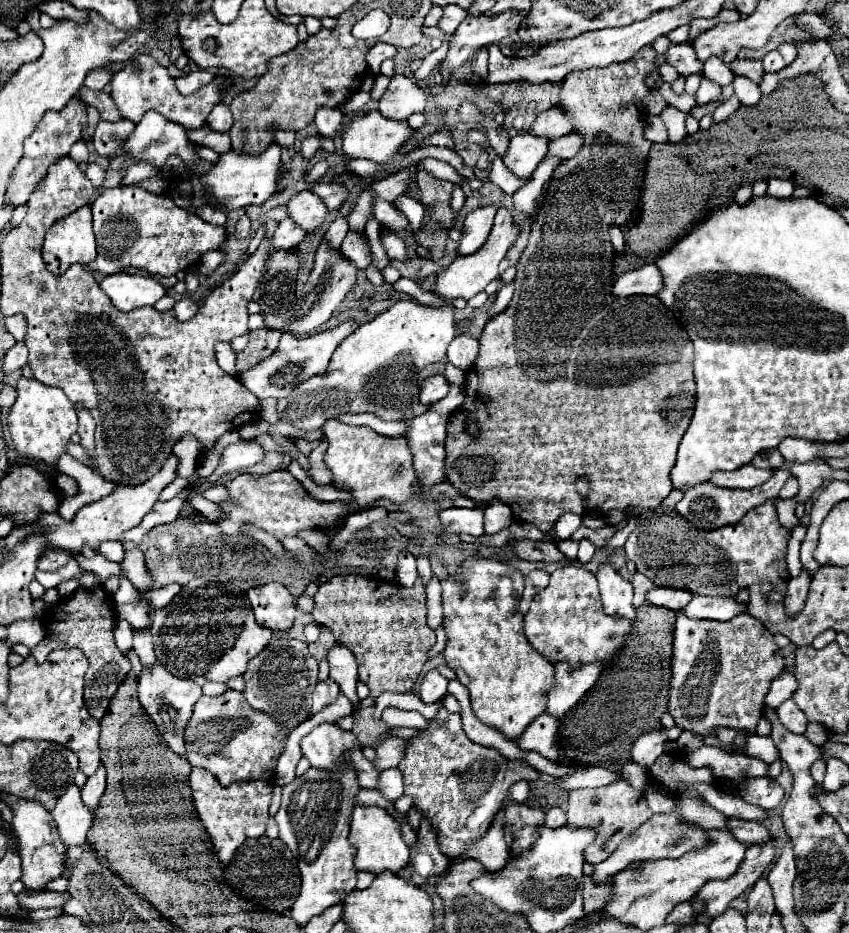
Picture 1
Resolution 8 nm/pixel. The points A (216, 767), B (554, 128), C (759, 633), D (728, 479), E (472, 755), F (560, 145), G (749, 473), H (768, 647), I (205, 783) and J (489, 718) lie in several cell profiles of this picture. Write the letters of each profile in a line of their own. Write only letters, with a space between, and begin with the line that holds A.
A
B
C H
D G
E
F
I
J

